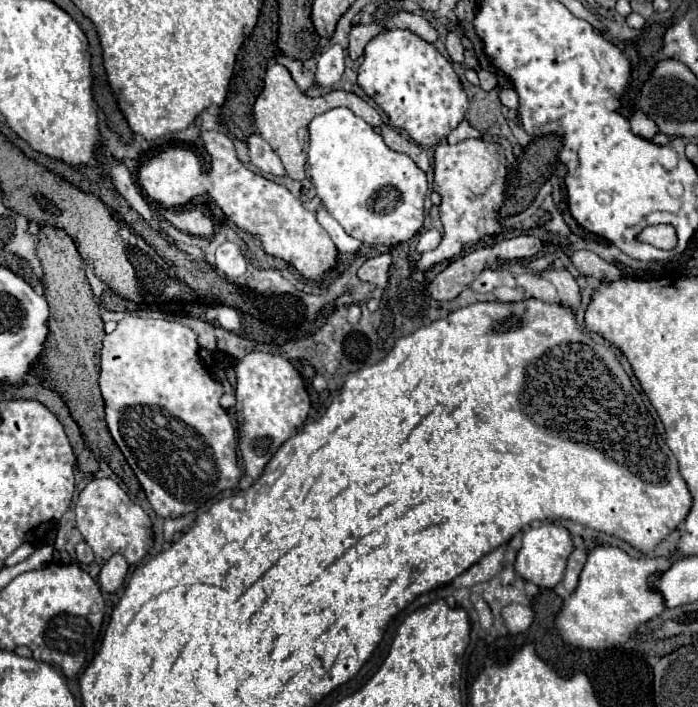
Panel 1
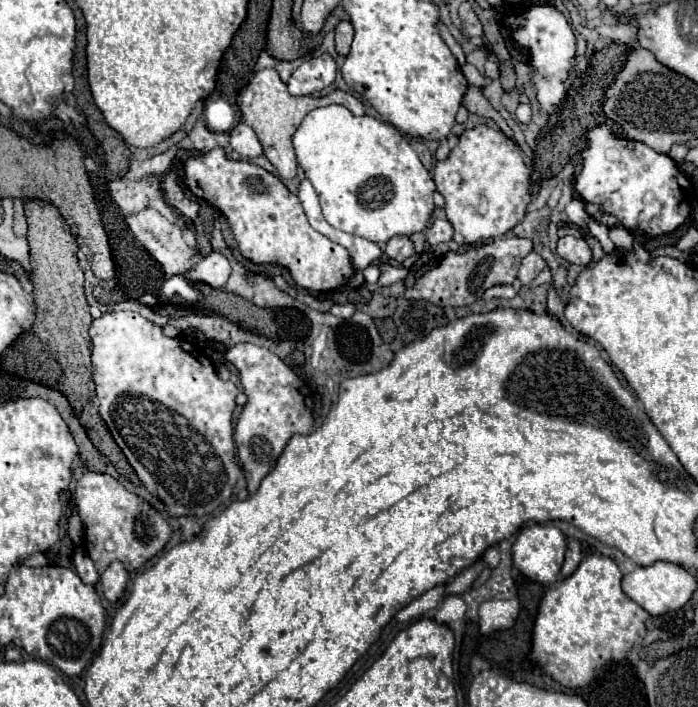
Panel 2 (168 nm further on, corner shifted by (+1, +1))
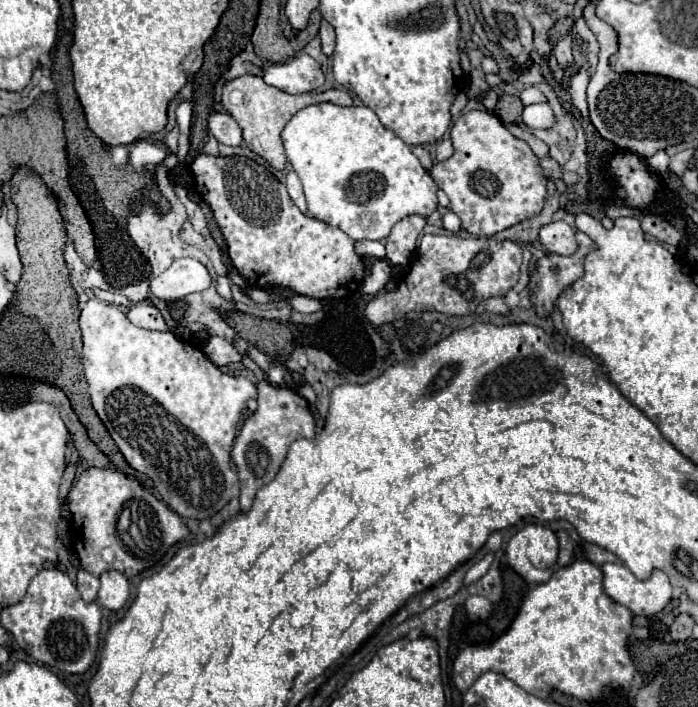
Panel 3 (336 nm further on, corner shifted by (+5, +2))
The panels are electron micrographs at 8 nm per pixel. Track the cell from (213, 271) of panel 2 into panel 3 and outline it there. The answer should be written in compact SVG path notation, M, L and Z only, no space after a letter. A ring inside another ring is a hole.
M176 259L168 271L150 279L150 291L164 301L176 301L188 293L210 287L208 269L196 259Z

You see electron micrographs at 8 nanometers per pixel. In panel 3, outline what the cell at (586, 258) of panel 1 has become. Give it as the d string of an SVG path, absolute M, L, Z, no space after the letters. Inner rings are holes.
M552 221L548 225L542 225L538 239L548 253L572 255L578 249L574 229L566 221Z

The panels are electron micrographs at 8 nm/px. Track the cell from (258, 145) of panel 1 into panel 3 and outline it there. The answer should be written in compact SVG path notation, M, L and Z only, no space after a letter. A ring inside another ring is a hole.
M214 111L208 117L208 129L210 133L224 145L242 145L242 129L238 127L238 123L228 115L228 113L220 113Z

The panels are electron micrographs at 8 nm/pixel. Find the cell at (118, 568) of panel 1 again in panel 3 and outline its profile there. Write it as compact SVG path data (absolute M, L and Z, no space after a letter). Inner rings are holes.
M108 571L100 575L100 591L98 603L110 611L118 611L128 603L130 597L130 583L118 571Z

